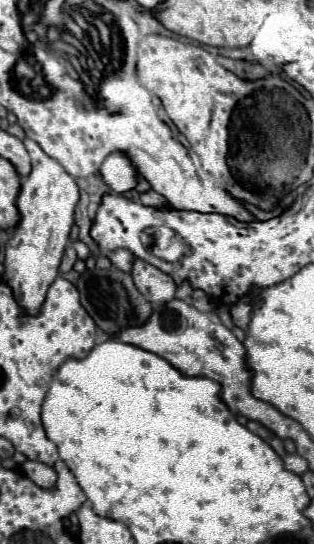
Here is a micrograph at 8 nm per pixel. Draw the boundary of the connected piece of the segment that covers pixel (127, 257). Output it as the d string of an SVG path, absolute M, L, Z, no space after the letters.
M121 249L121 251L113 251L113 253L109 253L109 259L121 269L121 271L131 271L131 263L133 263L133 255L129 253L129 251L125 251L125 249Z

